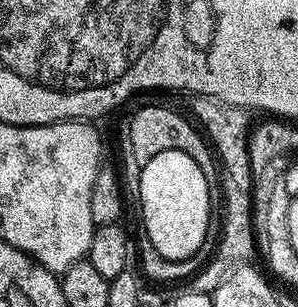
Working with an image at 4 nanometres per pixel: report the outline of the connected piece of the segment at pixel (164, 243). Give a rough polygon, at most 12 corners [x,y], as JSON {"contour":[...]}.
{"contour":[[180,150],[141,165],[142,225],[165,260],[209,226],[204,170]]}

